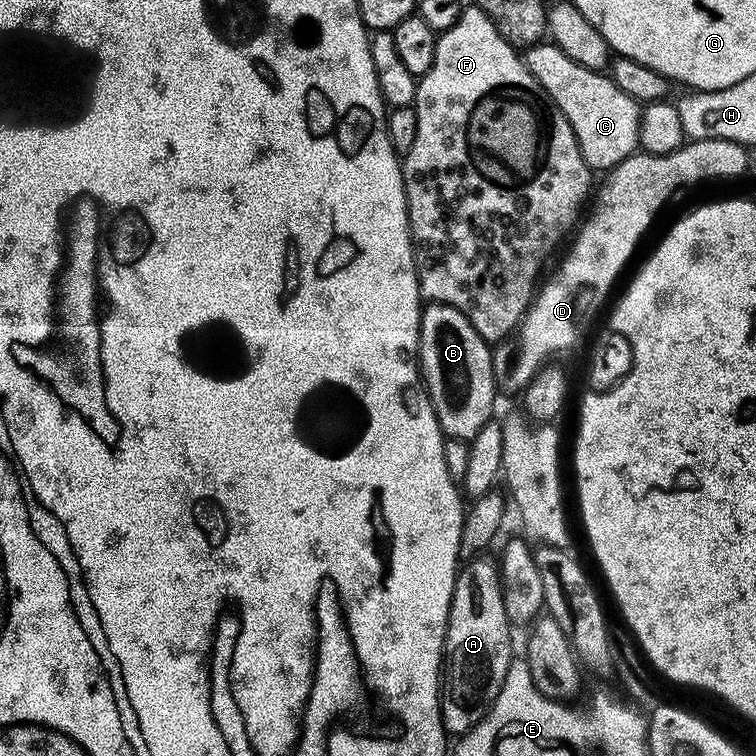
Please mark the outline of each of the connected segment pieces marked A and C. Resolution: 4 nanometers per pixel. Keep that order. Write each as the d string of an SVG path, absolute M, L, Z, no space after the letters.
M481 554L469 559L459 569L450 602L448 629L444 635L440 717L445 733L459 738L469 732L500 693L512 664L513 629L506 618L504 591L500 585L500 569L495 559Z
M551 42L532 45L523 53L522 59L530 74L534 74L544 92L570 122L589 168L617 168L626 157L637 151L640 143L641 105L630 98L630 94L622 94L622 90L614 86L611 75L578 66L578 62L566 58L559 46Z

